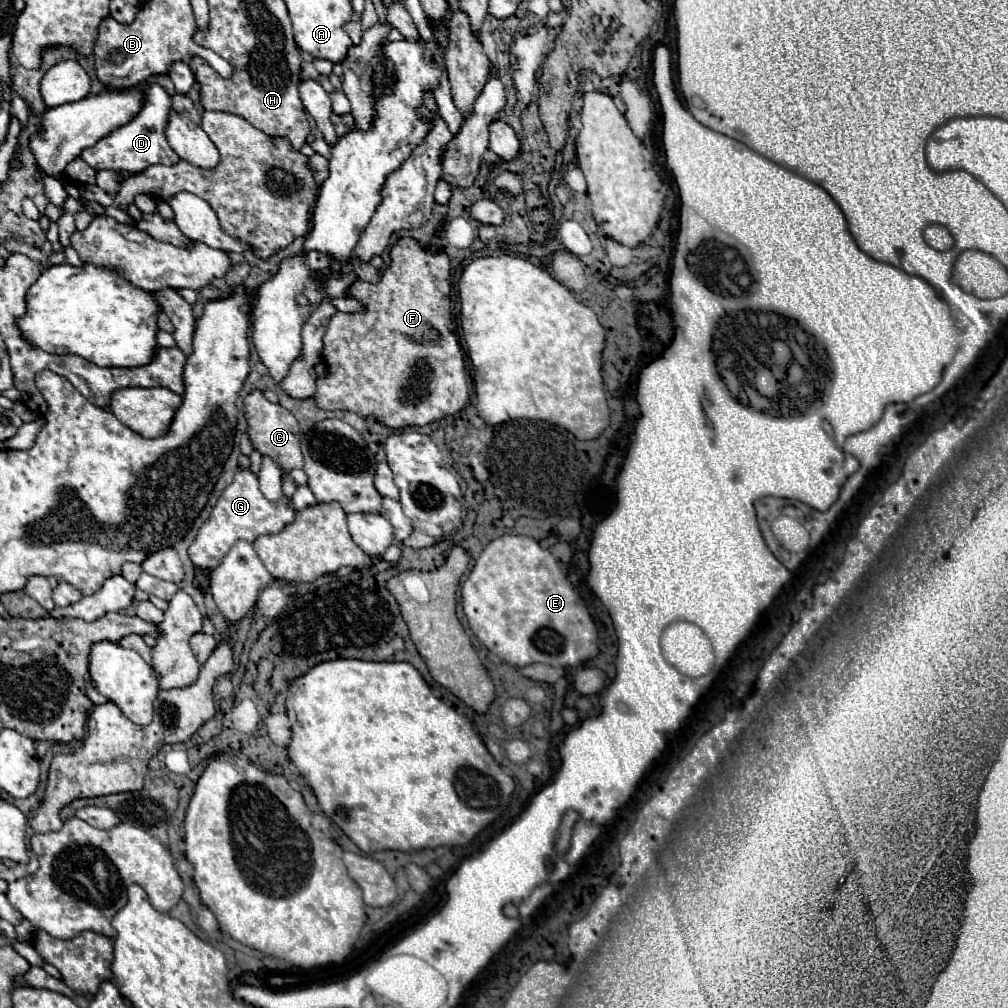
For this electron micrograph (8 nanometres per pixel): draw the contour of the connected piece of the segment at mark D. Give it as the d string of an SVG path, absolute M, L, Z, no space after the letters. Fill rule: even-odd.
M148 84L144 90L144 102L142 110L134 116L130 124L120 126L118 130L110 132L102 140L98 140L92 148L86 148L82 152L82 158L88 162L88 158L96 158L96 170L104 168L148 168L152 164L176 164L180 158L178 154L168 146L164 128L168 120L168 108L170 108L170 96L160 84Z

